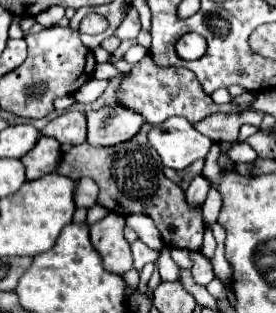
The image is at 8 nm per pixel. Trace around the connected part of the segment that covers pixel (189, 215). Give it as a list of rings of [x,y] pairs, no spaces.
[[[145,124],[135,138],[109,148],[95,148],[87,142],[81,146],[73,146],[61,156],[57,172],[59,174],[77,172],[77,174],[65,174],[69,178],[81,178],[81,176],[93,178],[99,186],[99,198],[97,198],[99,206],[123,216],[145,214],[159,228],[167,248],[185,248],[189,252],[197,252],[203,246],[203,232],[205,232],[201,210],[191,208],[185,200],[185,192],[175,182],[165,178],[161,158],[147,142],[149,128],[151,126]]]

